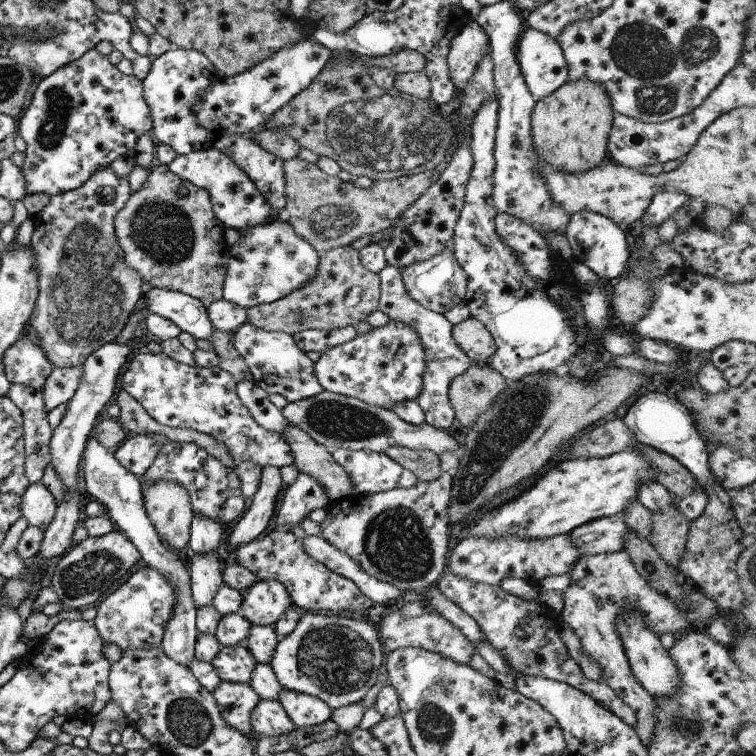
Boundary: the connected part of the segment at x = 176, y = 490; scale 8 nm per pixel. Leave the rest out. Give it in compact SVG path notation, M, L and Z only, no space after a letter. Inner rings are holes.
M157 480L147 486L140 484L143 508L161 542L170 549L181 550L189 538L192 508L183 486Z

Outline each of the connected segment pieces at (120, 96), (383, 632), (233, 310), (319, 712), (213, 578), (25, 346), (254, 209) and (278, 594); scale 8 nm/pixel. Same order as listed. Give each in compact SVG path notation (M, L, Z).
M95 48L81 54L77 60L54 70L49 76L34 83L31 100L23 115L17 120L17 132L25 143L21 174L24 178L25 195L46 194L53 196L79 188L93 172L121 156L133 153L137 138L147 133L151 135L152 122L149 108L142 95L142 81L135 76L125 75L101 55Z
M426 609L420 616L412 618L404 618L397 610L380 621L377 625L378 638L380 644L390 651L397 648L417 647L440 654L460 665L467 665L475 652L475 648L461 630L429 609Z
M223 298L211 302L209 306L205 307L205 312L212 328L230 334L247 320L246 309L231 301L227 302Z
M282 689L277 702L281 704L290 721L299 728L317 726L330 718L331 711L325 702L309 694Z
M215 552L203 554L203 556L193 554L191 557L188 574L190 575L191 598L196 610L199 610L201 606L211 604L215 590L223 583L218 558Z
M29 336L15 339L15 342L1 356L4 374L10 384L25 384L33 390L41 390L52 370L39 344Z
M205 146L201 150L191 151L184 155L176 155L169 164L169 172L176 174L181 180L191 182L197 188L207 190L214 217L225 227L243 230L267 224L271 220L282 219L280 214L273 214L265 198L257 192L255 184L247 178L247 174L233 164L233 160L219 150Z
M256 580L241 598L240 615L252 625L273 625L293 606L284 585L276 580Z

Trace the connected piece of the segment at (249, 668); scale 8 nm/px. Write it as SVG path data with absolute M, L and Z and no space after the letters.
M243 644L220 646L219 652L210 663L220 680L247 685L256 664L251 651Z

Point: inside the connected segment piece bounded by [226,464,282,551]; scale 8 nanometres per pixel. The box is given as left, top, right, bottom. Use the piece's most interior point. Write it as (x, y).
(254, 520)

